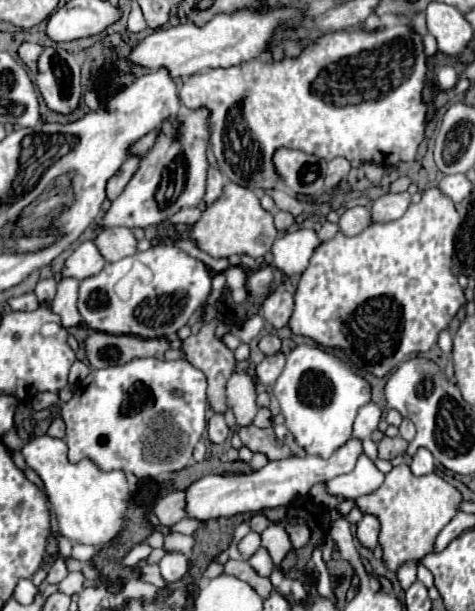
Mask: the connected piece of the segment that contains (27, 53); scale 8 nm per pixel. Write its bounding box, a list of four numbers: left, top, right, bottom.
[18,42,42,74]

